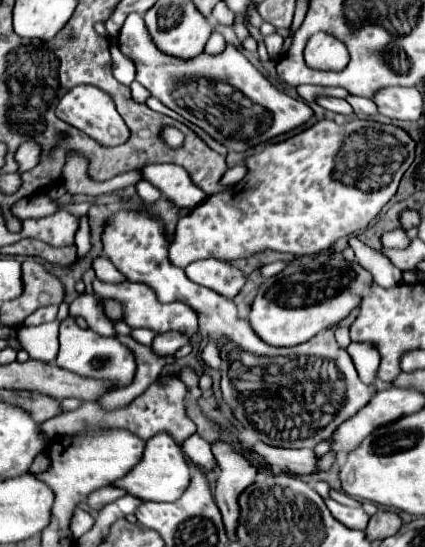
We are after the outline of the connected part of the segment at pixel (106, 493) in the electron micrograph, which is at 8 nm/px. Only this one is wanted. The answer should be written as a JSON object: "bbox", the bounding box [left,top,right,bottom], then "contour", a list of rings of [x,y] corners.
{"bbox":[87,486,125,512],"contour":[[[103,486],[103,488],[99,488],[99,490],[95,490],[95,492],[89,494],[87,506],[89,506],[93,512],[97,512],[97,510],[101,510],[105,504],[109,504],[109,502],[113,502],[113,500],[117,500],[117,498],[121,498],[121,496],[125,496],[123,490],[119,490],[119,488],[115,488],[115,486]]]}

